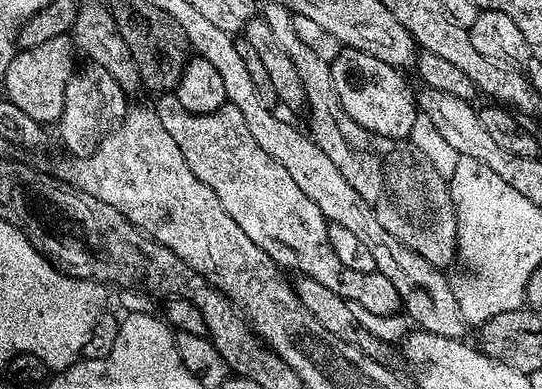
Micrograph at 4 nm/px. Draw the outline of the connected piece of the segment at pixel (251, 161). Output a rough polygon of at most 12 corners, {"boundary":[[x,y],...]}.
{"boundary":[[160,95],[189,170],[280,268],[371,316],[399,291],[337,258],[329,221],[237,106]]}

